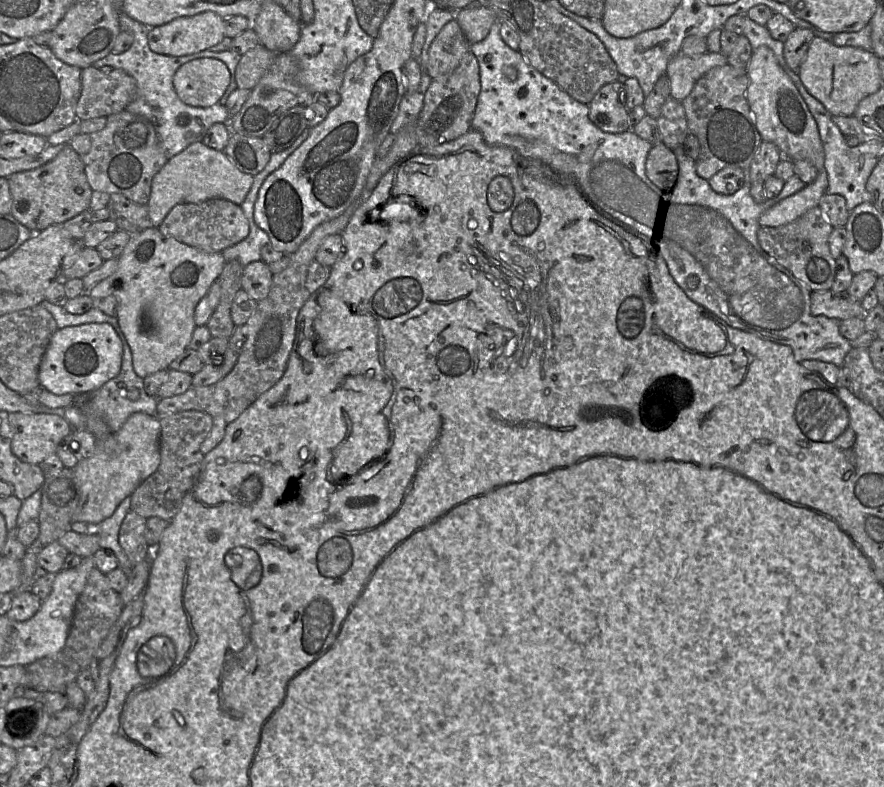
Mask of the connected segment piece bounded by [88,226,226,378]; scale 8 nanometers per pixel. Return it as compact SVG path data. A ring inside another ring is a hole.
M153 226L131 235L118 258L116 271L96 284L88 294L95 302L107 296L114 296L118 300L116 318L131 349L133 369L138 376L145 378L157 371L169 370L170 363L188 348L196 328L195 308L217 280L225 263L222 253L208 253L188 246L172 237L164 236L158 227ZM144 317L149 319L149 327L146 330L142 329Z

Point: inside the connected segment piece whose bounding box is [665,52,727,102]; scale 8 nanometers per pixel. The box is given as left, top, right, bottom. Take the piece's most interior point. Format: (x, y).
(683, 71)

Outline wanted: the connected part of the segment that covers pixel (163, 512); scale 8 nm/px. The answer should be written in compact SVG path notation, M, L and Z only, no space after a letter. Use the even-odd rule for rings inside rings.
M197 410L159 415L158 420L161 425L160 465L133 491L130 509L145 519L160 517L170 521L196 480L204 458L200 447L212 429L213 420L208 413Z

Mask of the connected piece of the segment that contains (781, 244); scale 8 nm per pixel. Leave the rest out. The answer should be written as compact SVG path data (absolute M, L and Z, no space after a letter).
M815 207L786 225L760 227L757 240L768 255L811 291L825 291L831 290L836 274L836 260L831 256L829 248L829 236L833 229L819 207Z

